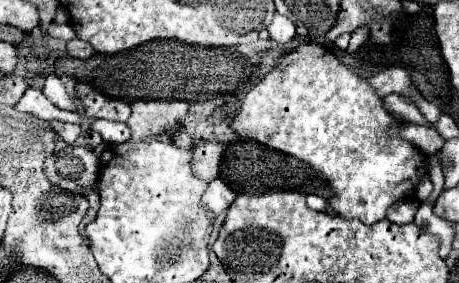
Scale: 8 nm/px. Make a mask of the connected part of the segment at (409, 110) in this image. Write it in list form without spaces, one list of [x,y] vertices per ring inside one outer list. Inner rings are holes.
[[[389,94],[389,96],[385,96],[385,106],[387,106],[389,112],[393,112],[395,116],[399,116],[399,118],[403,118],[403,120],[407,120],[407,122],[425,124],[427,128],[435,128],[435,124],[429,124],[429,122],[425,120],[425,116],[421,116],[421,112],[419,112],[417,106],[413,106],[411,102],[403,100],[399,94]]]

